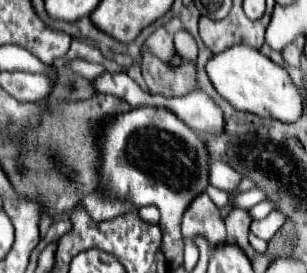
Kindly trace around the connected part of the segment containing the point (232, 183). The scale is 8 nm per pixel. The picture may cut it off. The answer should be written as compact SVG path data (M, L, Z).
M212 163L210 167L210 183L222 191L226 191L228 195L232 195L238 185L242 181L242 175L236 169L230 169L224 163Z

